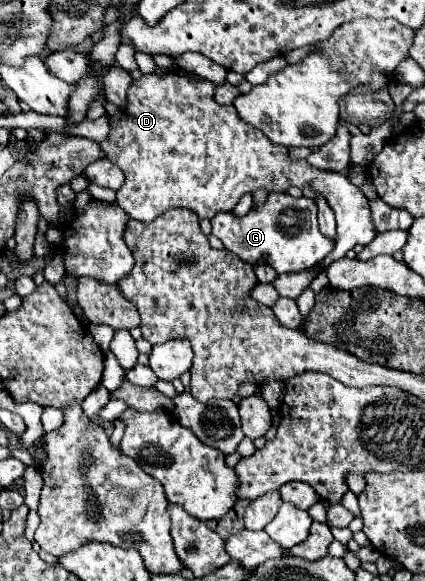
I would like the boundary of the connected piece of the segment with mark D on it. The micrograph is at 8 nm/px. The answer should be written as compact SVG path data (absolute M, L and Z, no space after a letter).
M173 68L163 74L143 74L139 80L131 82L127 90L127 104L121 108L121 112L125 114L125 118L111 118L111 132L101 142L101 148L105 150L107 160L115 162L125 172L125 184L121 190L117 190L117 204L125 208L127 214L135 220L151 222L171 208L187 208L193 210L199 220L211 220L215 212L231 212L243 194L253 194L259 188L265 188L267 192L287 192L291 186L297 186L301 190L309 186L327 200L337 218L335 248L325 256L325 260L321 260L307 272L277 276L273 286L283 298L297 300L299 294L309 288L311 280L333 260L343 258L355 244L369 244L377 234L375 226L371 224L369 200L355 184L349 182L343 172L327 172L313 168L307 160L291 160L287 148L271 144L267 136L263 136L263 132L239 118L233 106L219 106L215 102L215 84L209 80L189 78L181 68Z

